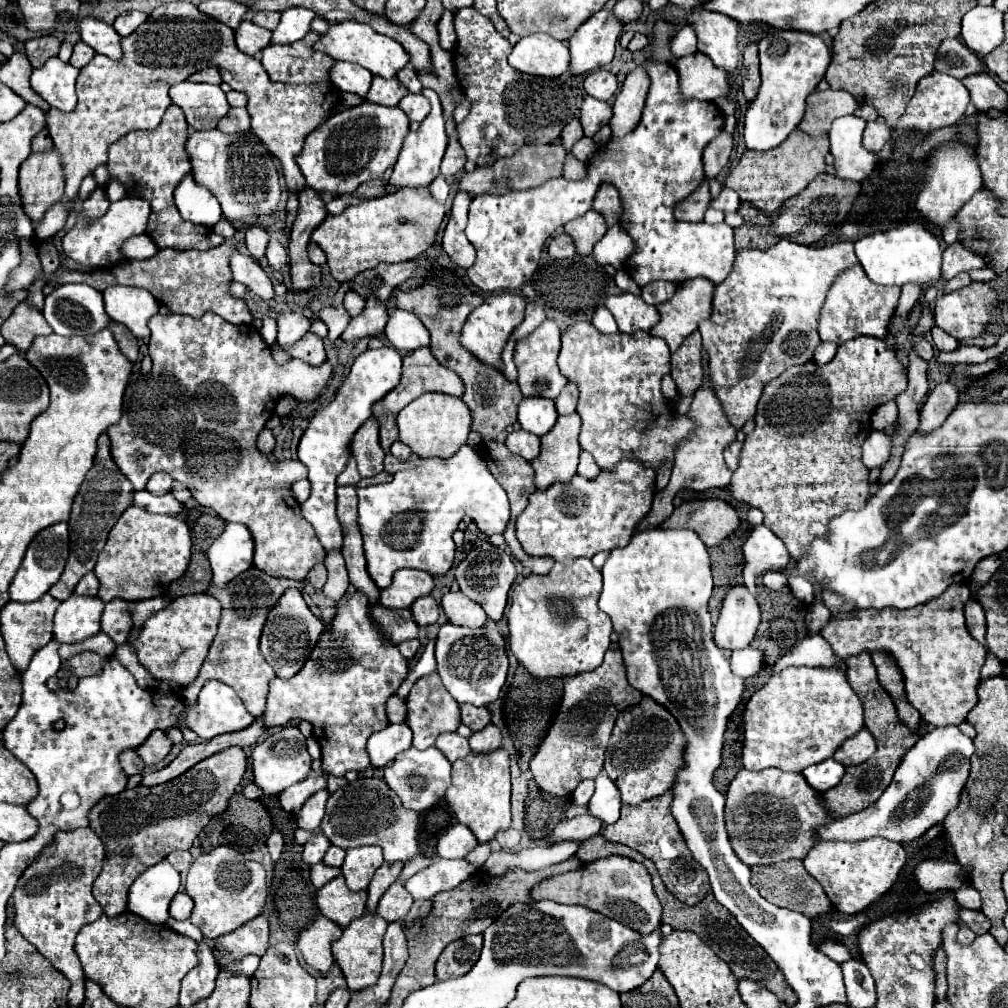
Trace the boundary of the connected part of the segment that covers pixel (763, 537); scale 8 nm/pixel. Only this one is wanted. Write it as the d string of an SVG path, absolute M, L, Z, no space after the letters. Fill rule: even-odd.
M766 525L754 527L742 549L746 559L746 565L744 565L746 587L754 585L756 573L762 573L766 569L784 569L790 561L790 555L784 543Z

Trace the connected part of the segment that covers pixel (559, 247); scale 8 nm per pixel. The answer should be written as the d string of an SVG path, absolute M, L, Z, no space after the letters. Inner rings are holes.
M558 231L558 233L550 239L548 255L550 255L552 259L570 259L574 253L576 253L574 243L572 243L572 239L570 239L564 231Z

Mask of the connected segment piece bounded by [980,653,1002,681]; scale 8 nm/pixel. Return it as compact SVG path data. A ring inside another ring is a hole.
M988 653L986 663L984 663L984 667L982 667L982 673L980 673L980 679L986 681L986 679L990 679L990 677L996 677L996 675L998 675L998 667L1002 667L1002 663L996 659L996 655Z

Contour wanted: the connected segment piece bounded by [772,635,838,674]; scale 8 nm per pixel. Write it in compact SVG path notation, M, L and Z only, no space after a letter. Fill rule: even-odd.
M822 635L806 637L800 645L796 645L790 653L786 653L773 666L773 674L778 674L790 665L806 665L806 667L838 667L838 657L832 647L822 639Z

